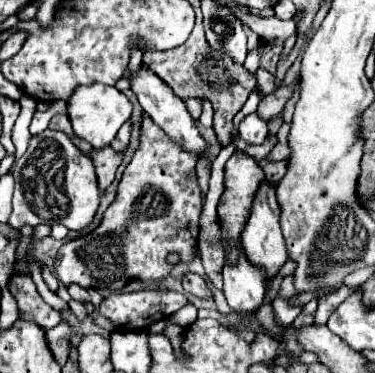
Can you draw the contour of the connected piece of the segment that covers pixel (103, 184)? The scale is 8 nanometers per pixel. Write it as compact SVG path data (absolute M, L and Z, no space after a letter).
M104 147L94 153L92 161L98 175L98 187L100 191L106 191L106 187L114 181L114 173L122 161L122 153L114 153L110 147Z

